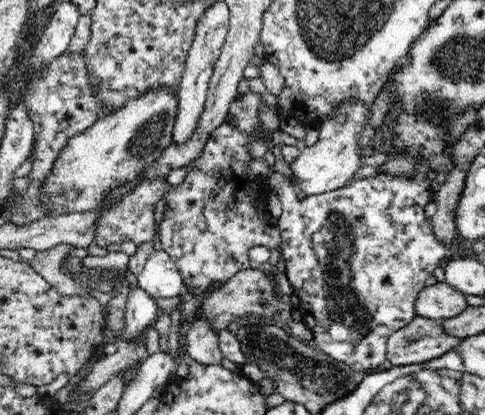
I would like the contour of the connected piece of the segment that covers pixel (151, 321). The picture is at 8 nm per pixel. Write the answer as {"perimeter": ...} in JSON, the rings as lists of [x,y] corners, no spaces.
{"perimeter":[[[139,285],[131,286],[126,298],[126,314],[124,314],[126,326],[123,330],[123,338],[132,340],[140,332],[144,332],[150,326],[153,327],[160,313],[162,310],[154,298]]]}

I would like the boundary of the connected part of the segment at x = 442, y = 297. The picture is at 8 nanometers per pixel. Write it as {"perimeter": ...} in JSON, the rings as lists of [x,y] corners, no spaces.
{"perimeter":[[[443,281],[426,286],[418,292],[416,314],[429,319],[449,319],[468,307],[466,294]]]}

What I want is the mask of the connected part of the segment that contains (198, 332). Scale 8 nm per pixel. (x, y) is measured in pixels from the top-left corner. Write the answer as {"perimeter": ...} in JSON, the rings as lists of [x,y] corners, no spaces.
{"perimeter":[[[194,319],[184,331],[189,359],[202,364],[220,364],[224,359],[218,347],[218,329],[208,319]]]}

